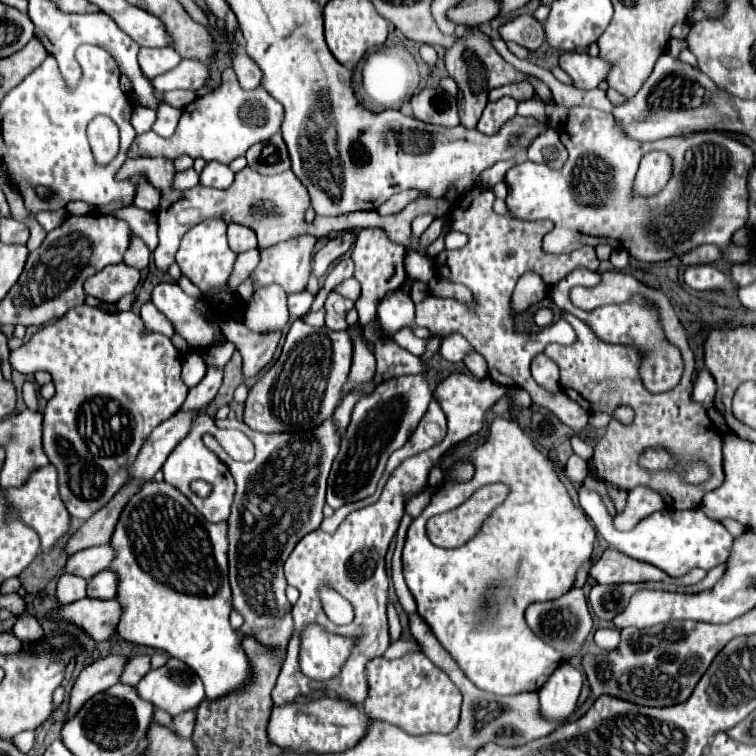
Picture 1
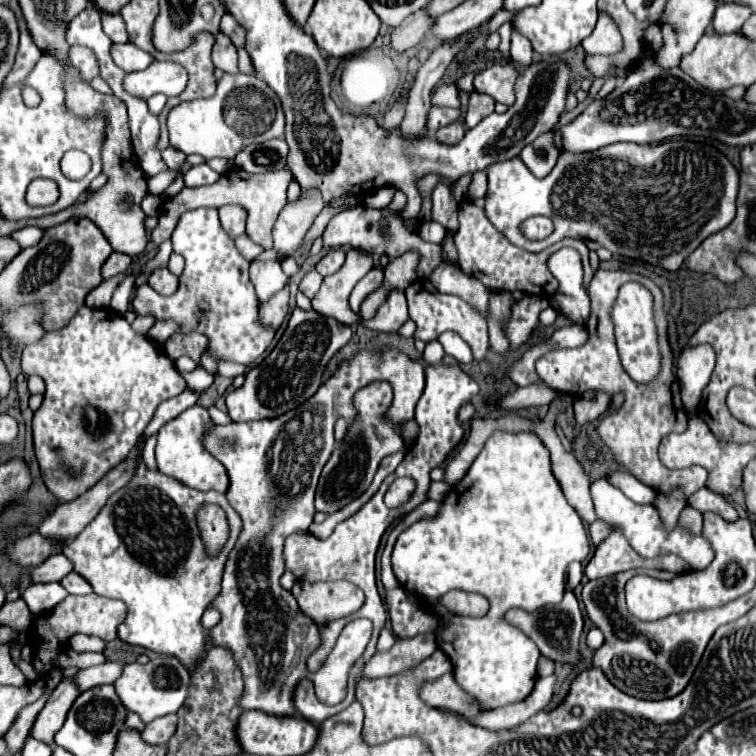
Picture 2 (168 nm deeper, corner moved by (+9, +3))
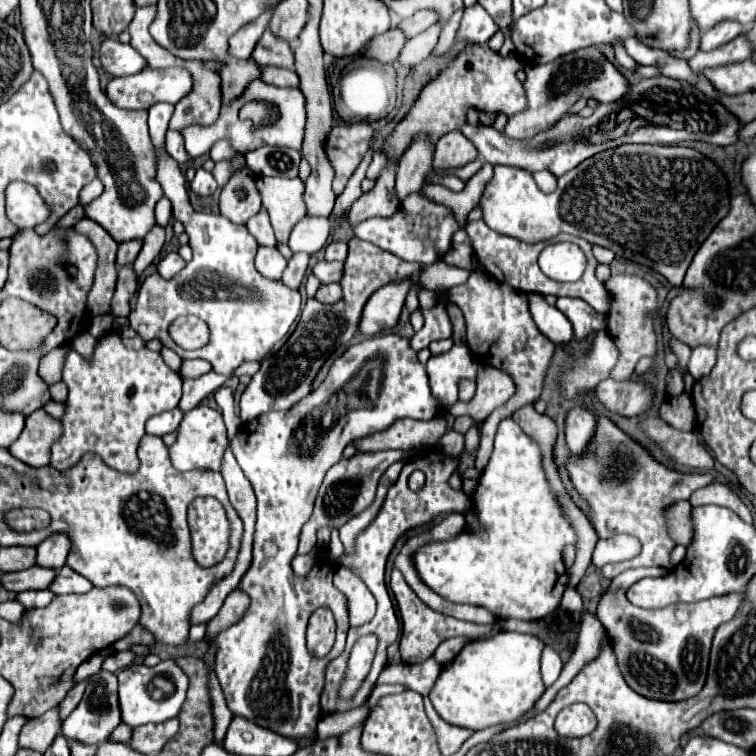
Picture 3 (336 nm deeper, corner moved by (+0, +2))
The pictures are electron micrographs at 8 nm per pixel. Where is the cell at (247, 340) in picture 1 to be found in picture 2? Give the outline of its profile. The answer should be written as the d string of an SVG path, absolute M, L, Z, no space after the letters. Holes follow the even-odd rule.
M288 285L260 307L260 323L266 329L278 329L288 313Z

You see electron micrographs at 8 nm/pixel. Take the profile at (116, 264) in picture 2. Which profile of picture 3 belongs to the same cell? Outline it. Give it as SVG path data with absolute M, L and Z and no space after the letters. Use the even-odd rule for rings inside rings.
M127 240L119 244L117 250L117 266L125 266L125 264L133 264L133 260L137 258L139 250L141 250L143 240Z

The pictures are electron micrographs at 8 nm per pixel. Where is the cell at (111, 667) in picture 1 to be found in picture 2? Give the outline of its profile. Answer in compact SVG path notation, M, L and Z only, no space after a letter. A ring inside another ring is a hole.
M74 677L62 679L58 683L58 687L54 689L54 693L50 695L48 703L44 705L44 709L40 711L36 723L30 731L30 737L52 745L56 731L62 729L66 715L80 693L82 693L82 689L78 687L78 683L74 683Z

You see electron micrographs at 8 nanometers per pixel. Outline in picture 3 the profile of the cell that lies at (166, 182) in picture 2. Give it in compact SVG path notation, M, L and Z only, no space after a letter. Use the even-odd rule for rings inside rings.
M161 198L155 208L155 222L165 228L169 224L169 220L171 220L171 202L167 198Z

